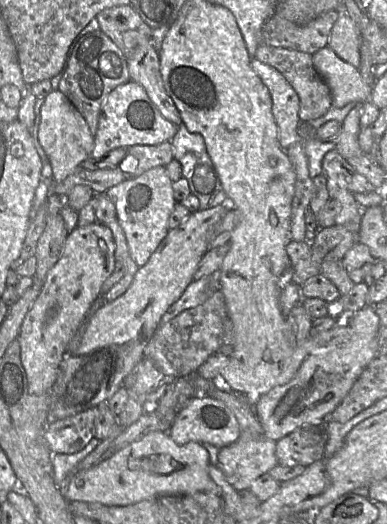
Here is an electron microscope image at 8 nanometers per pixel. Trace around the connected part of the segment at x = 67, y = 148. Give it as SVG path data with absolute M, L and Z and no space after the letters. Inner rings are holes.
M52 90L41 107L39 126L39 142L51 164L54 183L62 182L81 163L91 157L94 147L94 137L89 127L68 98L57 90Z

